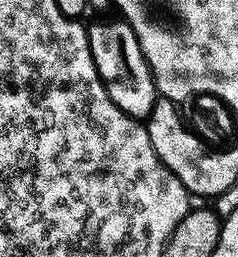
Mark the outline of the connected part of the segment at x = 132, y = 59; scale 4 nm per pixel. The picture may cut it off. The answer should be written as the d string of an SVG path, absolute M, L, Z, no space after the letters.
M124 19L117 21L97 21L88 26L89 46L95 59L95 67L101 76L101 82L111 95L113 102L127 115L138 119L148 118L153 105L159 100L157 84L153 81L153 72L145 62L143 51L135 31Z

